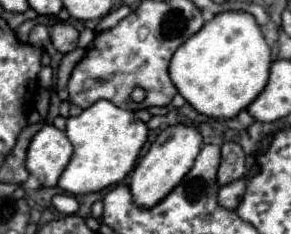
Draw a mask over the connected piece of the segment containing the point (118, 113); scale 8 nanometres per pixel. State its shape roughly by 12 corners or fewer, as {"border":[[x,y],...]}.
{"border":[[102,99],[68,117],[58,187],[84,195],[134,169],[148,127]]}

